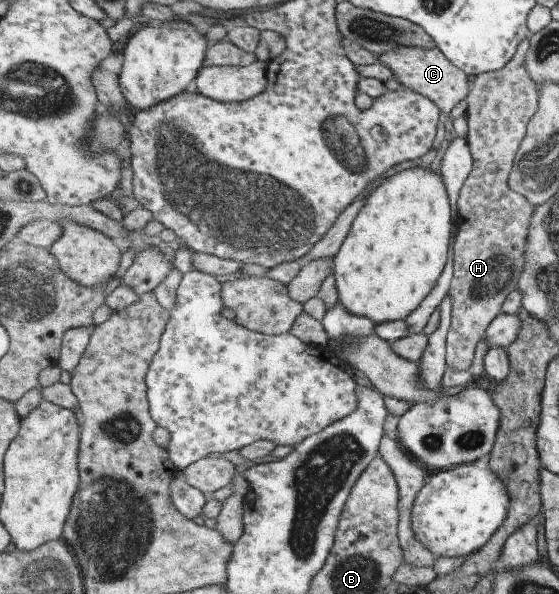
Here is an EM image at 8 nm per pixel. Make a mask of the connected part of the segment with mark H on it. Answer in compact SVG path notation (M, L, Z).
M525 39L516 55L500 71L485 73L472 78L472 90L468 96L468 132L466 138L474 156L473 170L465 181L458 200L459 232L454 248L454 277L448 296L452 300L452 323L446 348L448 366L455 370L469 370L475 356L477 344L488 331L489 325L502 312L508 296L518 290L518 282L524 267L525 245L528 239L530 220L537 206L532 205L522 193L515 192L509 184L515 167L515 159L524 138L528 134L532 117L540 106L540 86L533 80L528 67L527 53L530 39Z

